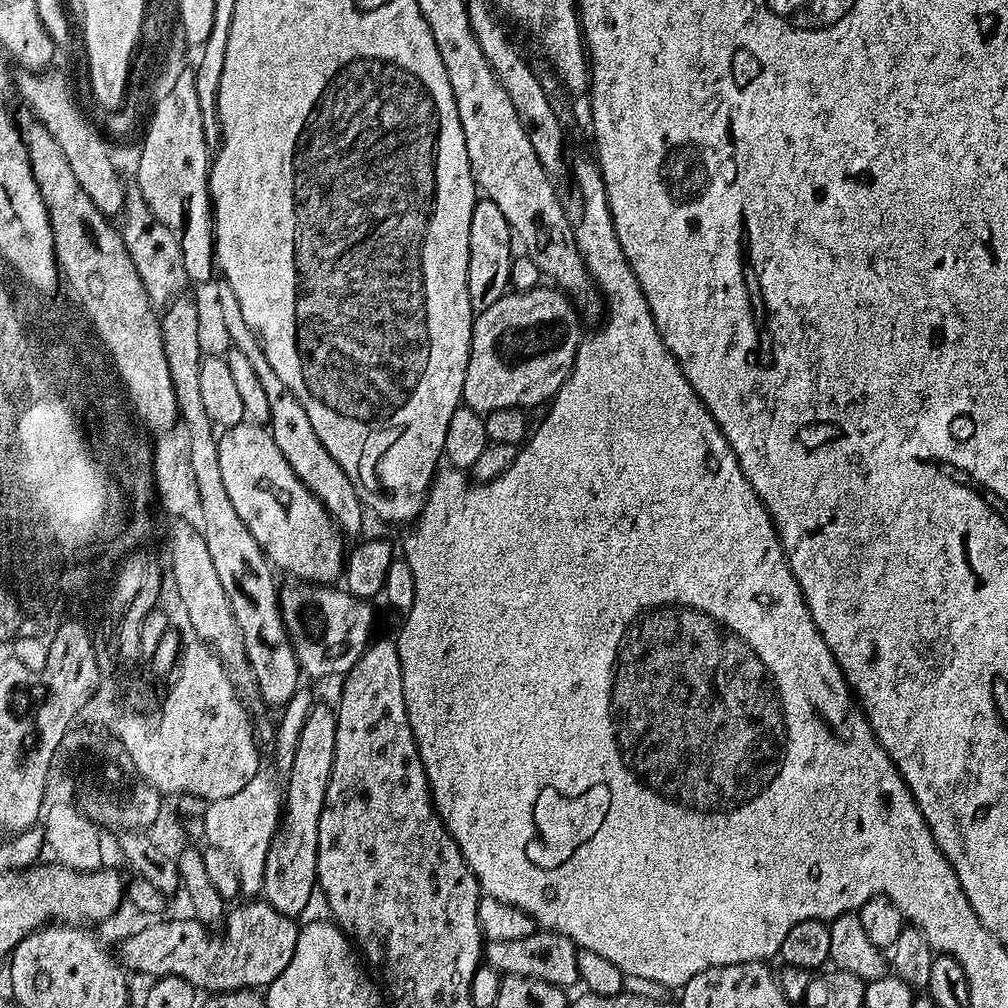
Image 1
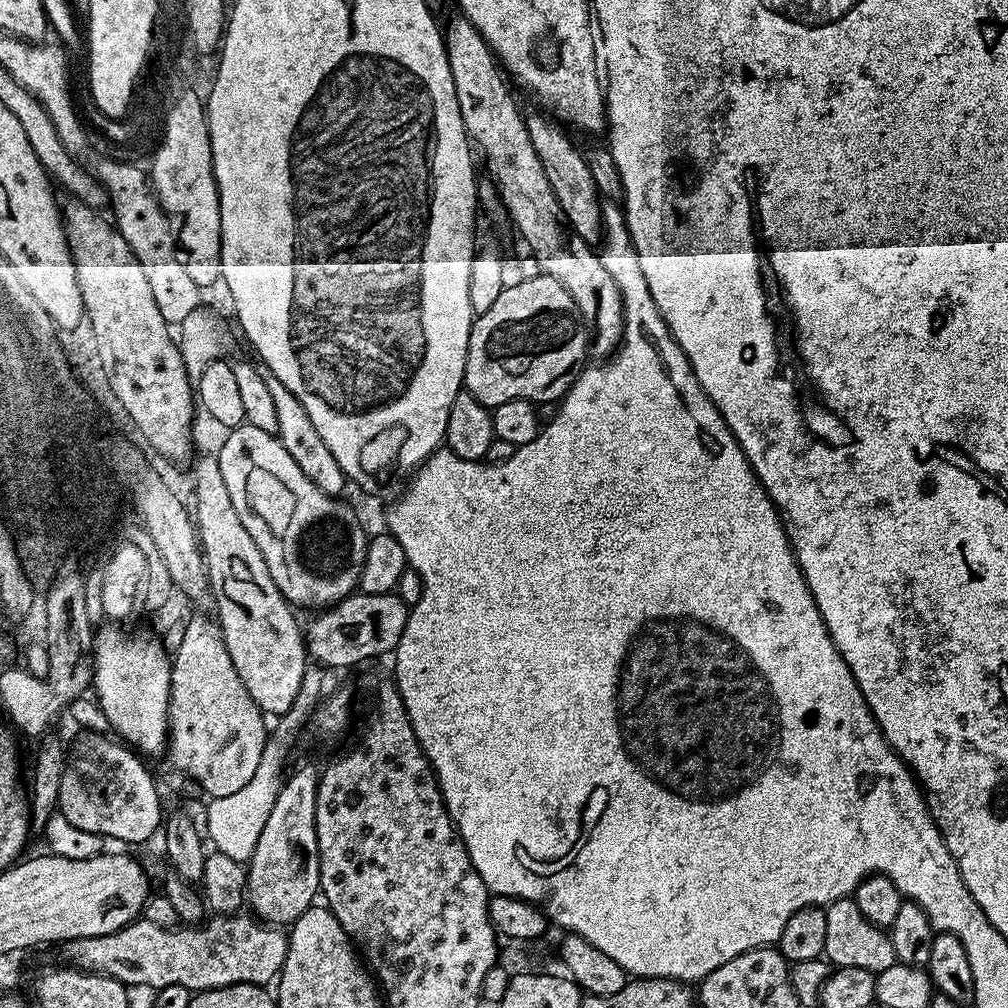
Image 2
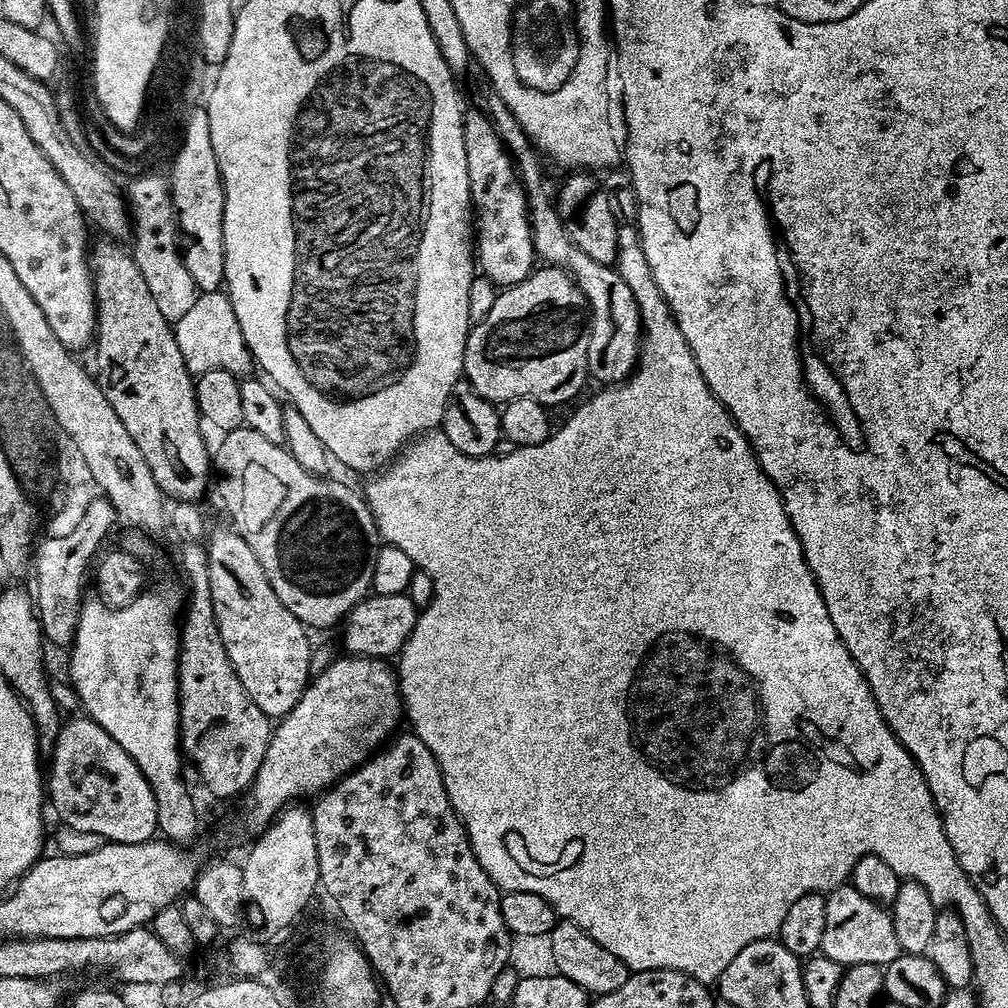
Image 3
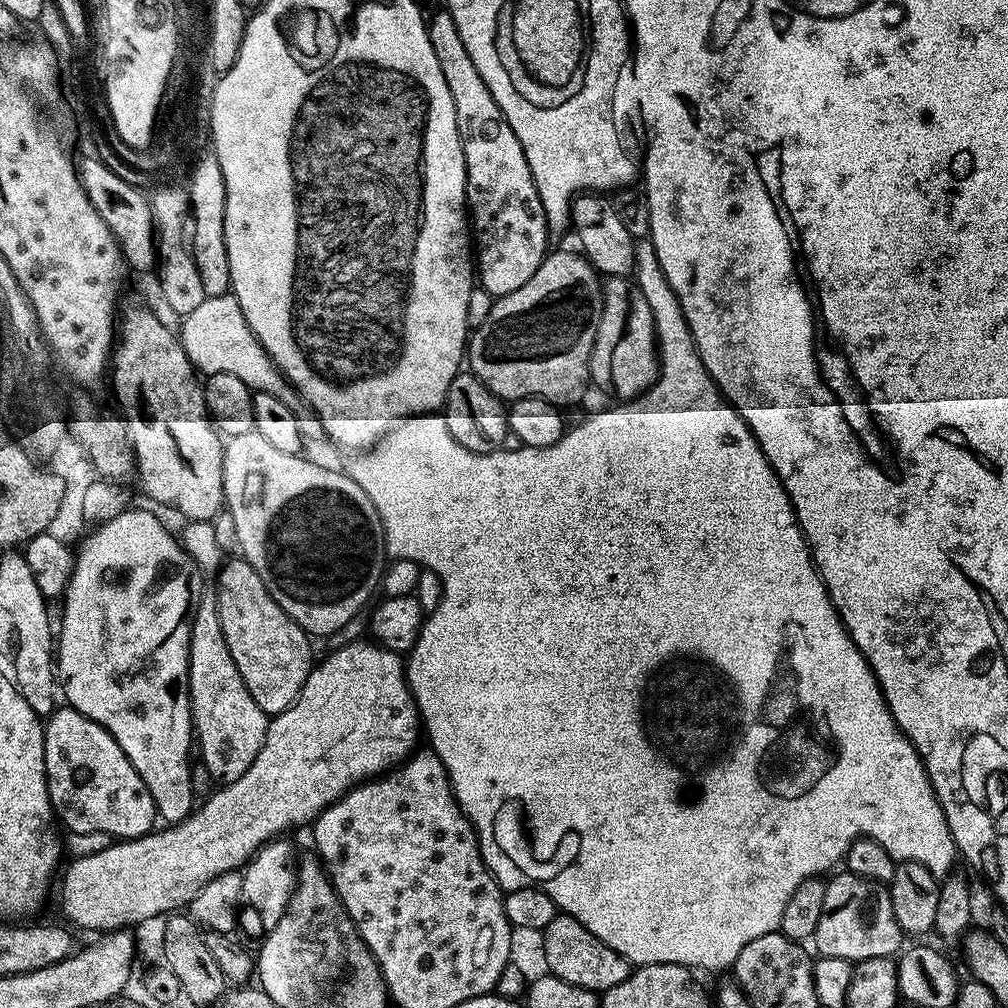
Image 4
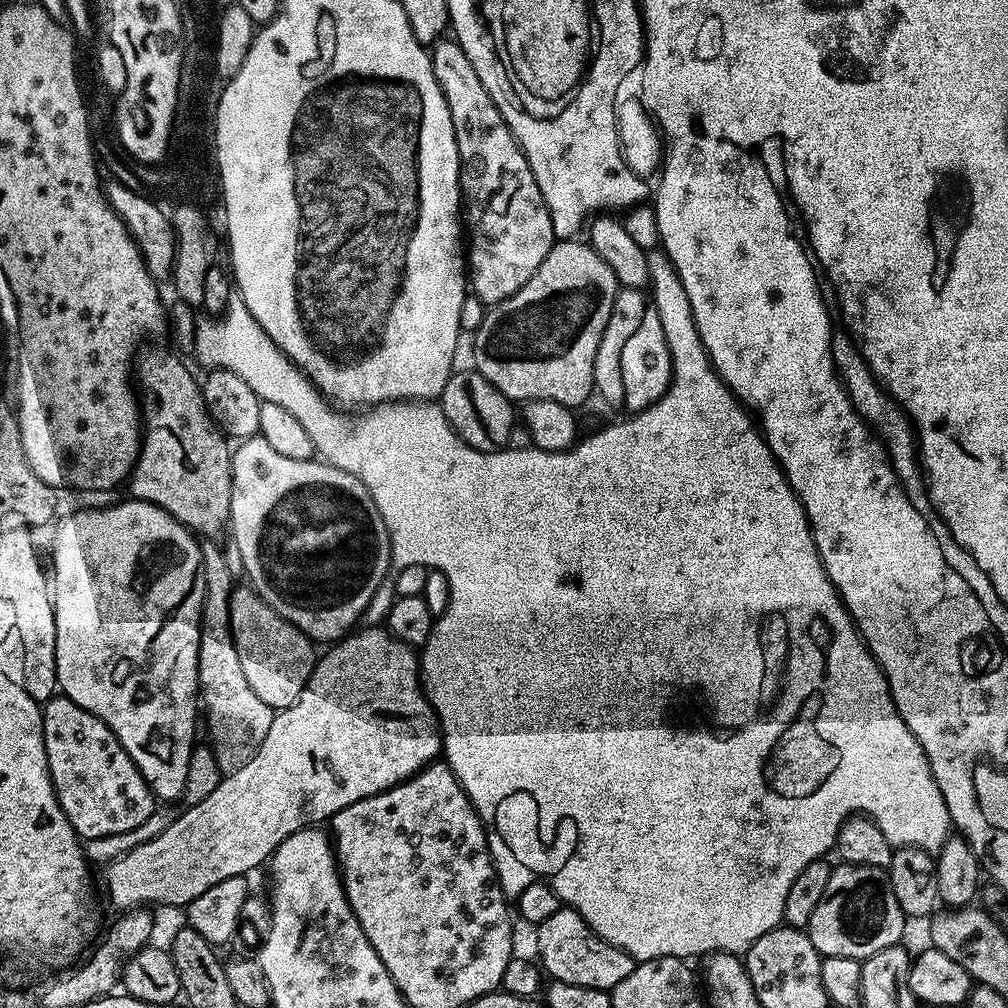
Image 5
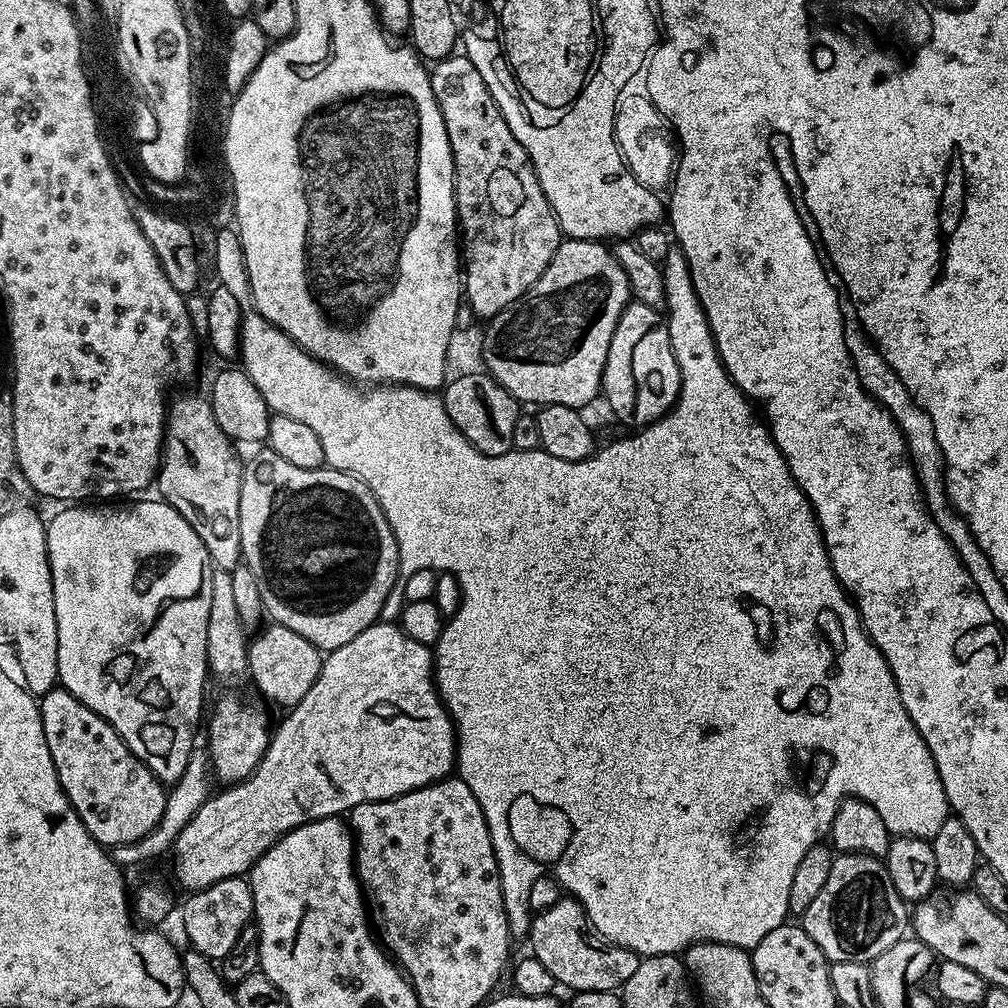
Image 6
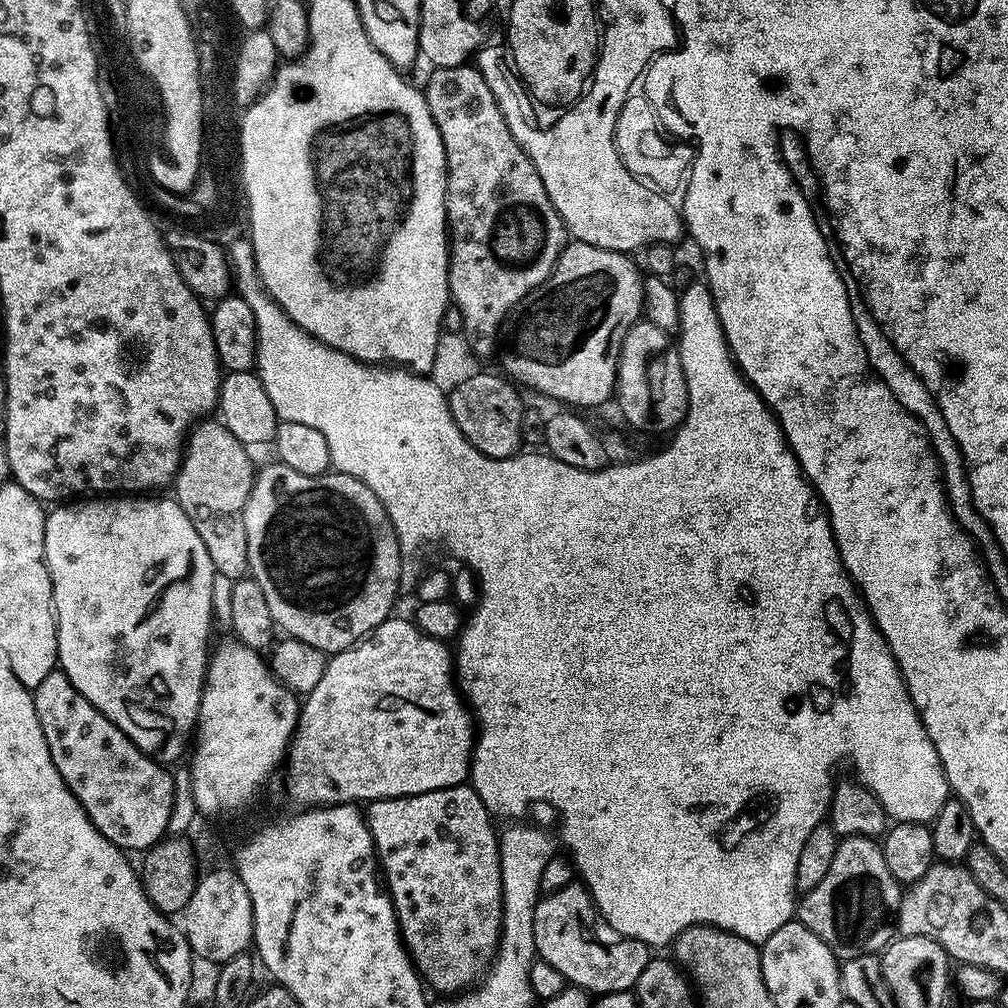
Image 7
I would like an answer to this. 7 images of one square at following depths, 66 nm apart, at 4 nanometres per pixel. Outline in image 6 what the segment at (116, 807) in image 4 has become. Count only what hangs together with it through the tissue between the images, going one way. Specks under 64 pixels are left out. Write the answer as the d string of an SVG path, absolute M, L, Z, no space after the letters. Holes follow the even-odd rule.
M55 686L39 697L38 711L42 718L42 730L46 734L46 746L50 746L50 758L62 790L68 795L89 834L102 846L134 843L150 834L163 816L167 802L166 788L126 746L123 738L98 714L94 714L94 710L78 702L78 698L62 686Z

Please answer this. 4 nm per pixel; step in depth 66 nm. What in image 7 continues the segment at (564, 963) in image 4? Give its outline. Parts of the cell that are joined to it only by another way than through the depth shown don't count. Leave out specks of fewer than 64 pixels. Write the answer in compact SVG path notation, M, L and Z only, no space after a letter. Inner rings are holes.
M571 882L556 892L541 895L536 901L536 909L532 911L532 940L536 944L535 955L541 960L550 962L558 974L564 976L569 985L583 988L589 994L603 994L606 992L627 992L635 989L636 980L646 970L650 959L649 945L628 940L618 936L604 923L592 896L583 883Z

